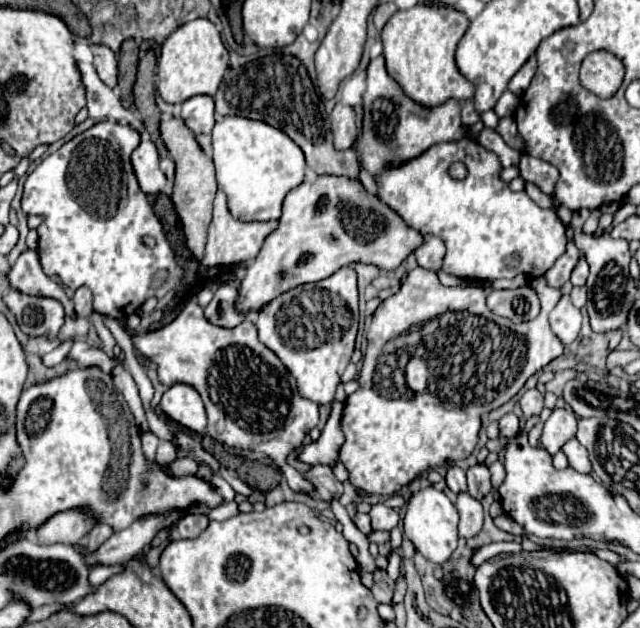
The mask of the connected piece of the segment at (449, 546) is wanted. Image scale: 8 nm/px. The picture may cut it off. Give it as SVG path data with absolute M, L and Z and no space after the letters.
M434 486L422 488L416 494L412 494L406 502L406 516L404 516L404 534L412 540L416 550L428 558L430 562L442 564L450 554L456 550L458 542L458 512L452 506L450 498L436 490Z

